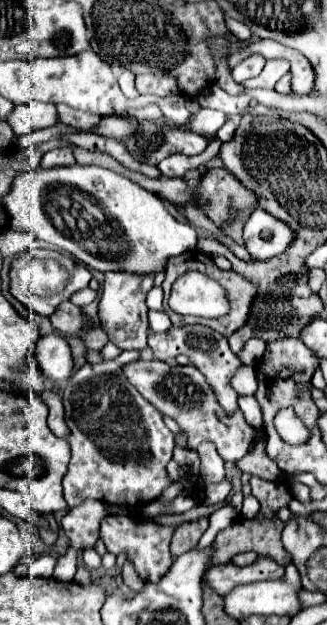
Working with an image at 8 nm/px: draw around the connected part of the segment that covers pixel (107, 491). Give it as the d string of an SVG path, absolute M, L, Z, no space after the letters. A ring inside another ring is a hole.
M131 350L111 362L83 364L61 390L69 428L65 440L71 446L71 460L63 478L63 496L69 508L89 498L139 508L153 502L171 484L165 466L173 456L173 432L165 426L161 412L123 376L123 366L139 356Z

